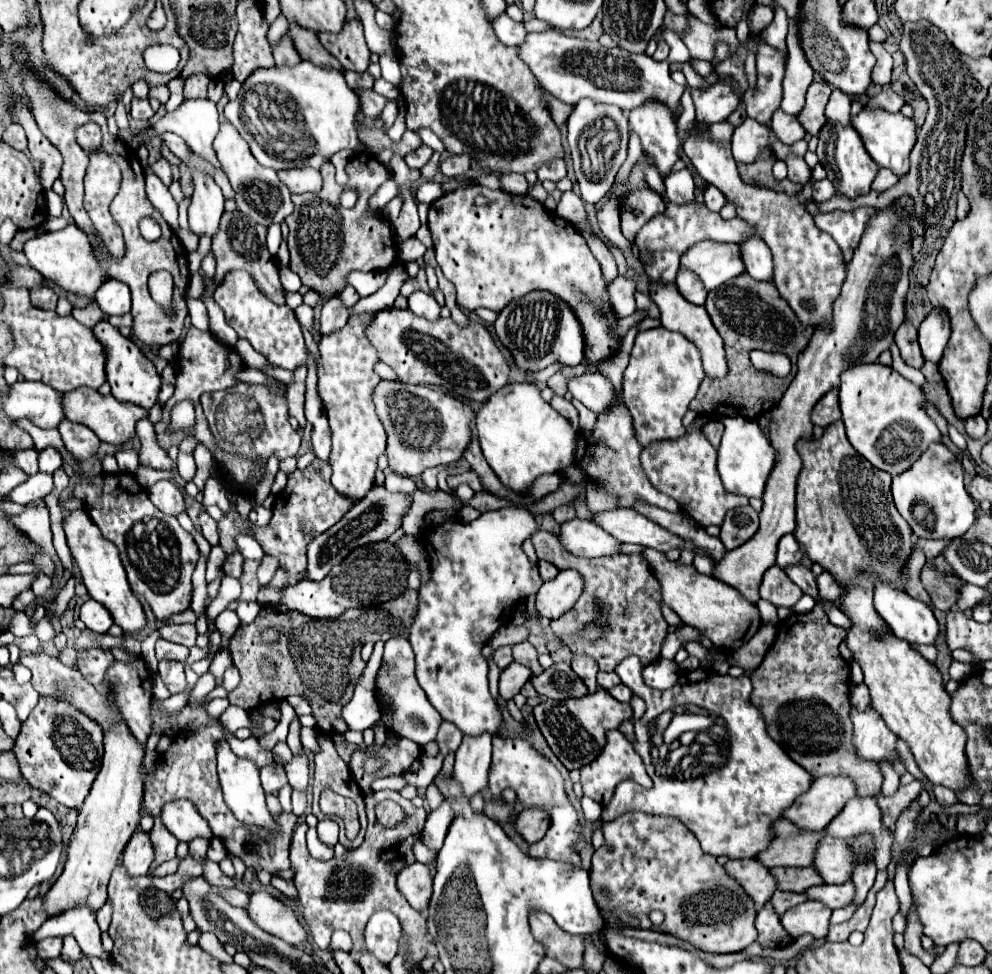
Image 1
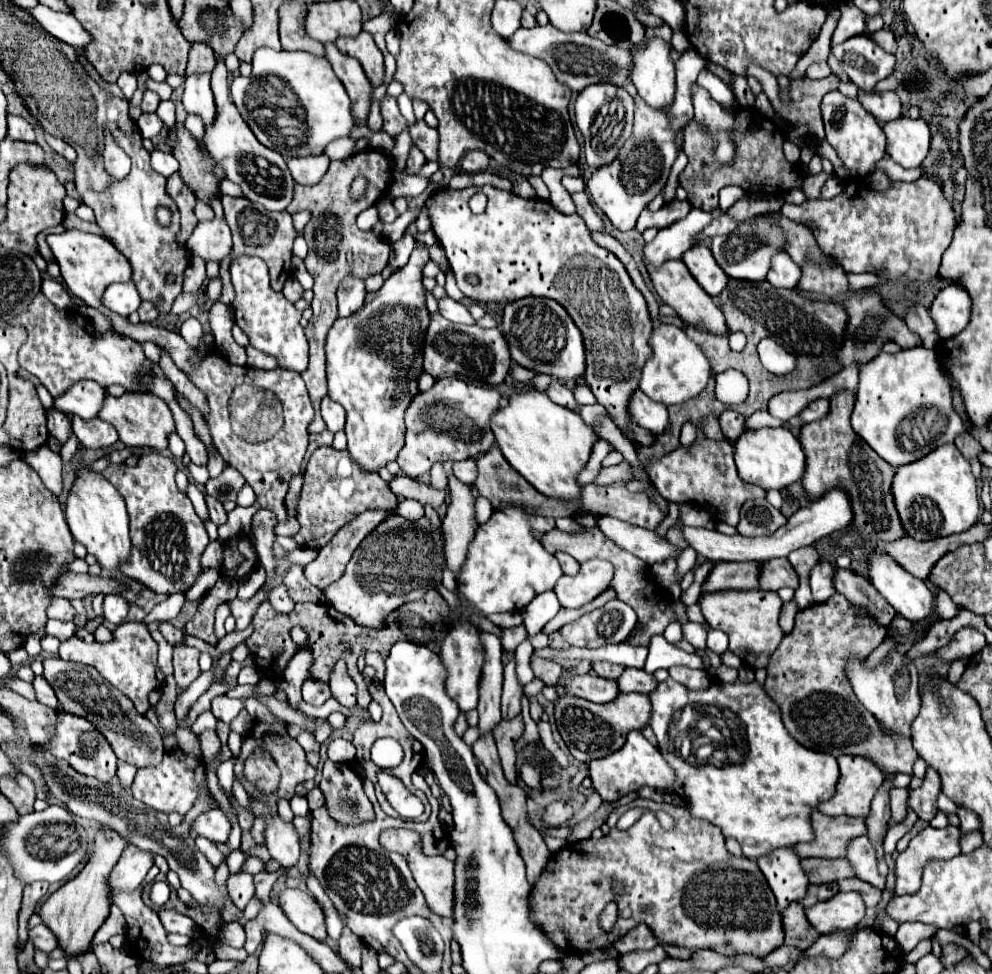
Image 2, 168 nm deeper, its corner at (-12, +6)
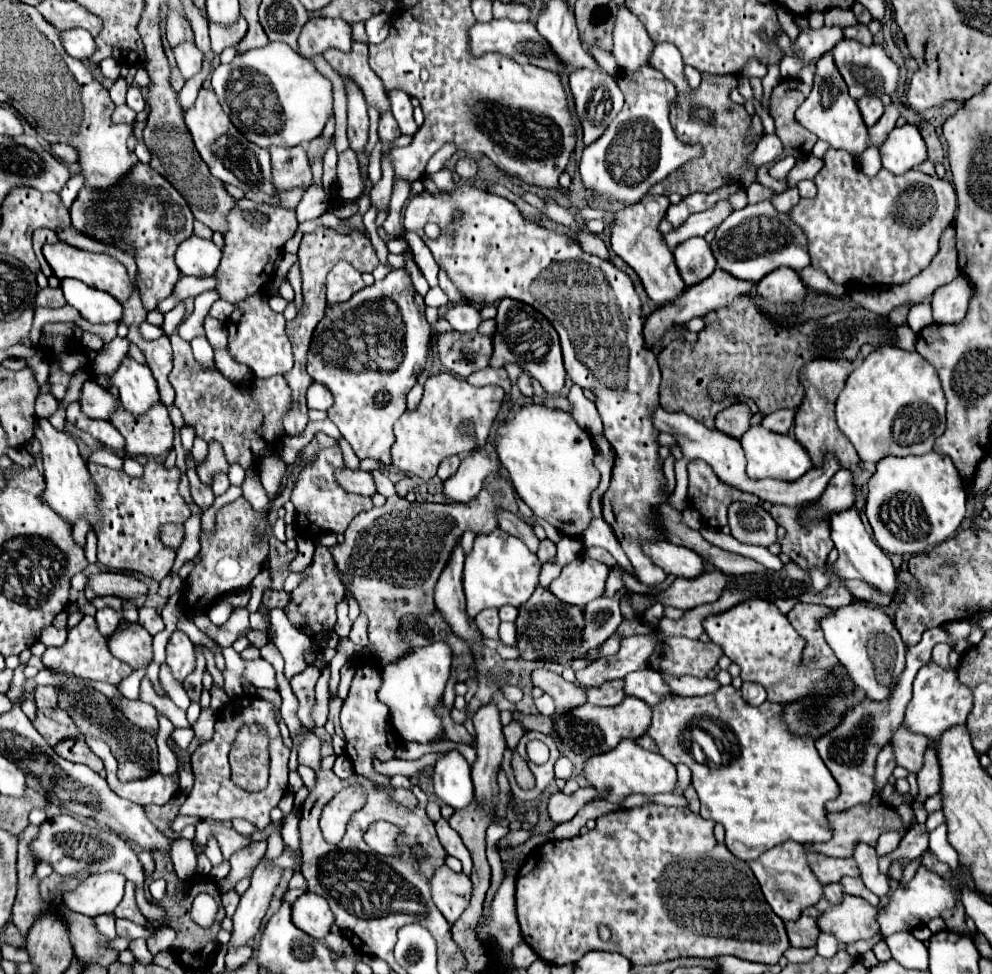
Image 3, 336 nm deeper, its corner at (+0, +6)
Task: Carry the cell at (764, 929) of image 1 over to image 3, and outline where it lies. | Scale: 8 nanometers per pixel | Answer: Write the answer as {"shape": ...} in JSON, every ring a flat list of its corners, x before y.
{"shape":[[808,908,796,922,786,922,790,944,796,948,810,948,816,946,816,938,820,934,820,928,816,924,820,916,820,910]]}

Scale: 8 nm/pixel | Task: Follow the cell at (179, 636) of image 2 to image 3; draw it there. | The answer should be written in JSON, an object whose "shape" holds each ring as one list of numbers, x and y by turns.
{"shape":[[142,606,138,608,138,622,152,634,156,636,158,632,164,630,164,622,162,622,162,616,154,610,154,608,148,608,148,606]]}

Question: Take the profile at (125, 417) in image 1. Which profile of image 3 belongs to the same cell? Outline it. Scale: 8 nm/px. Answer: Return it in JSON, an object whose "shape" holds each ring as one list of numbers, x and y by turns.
{"shape":[[122,406,110,420,126,440,126,452,130,456,162,456,172,450,174,426,166,406,154,406,144,418,132,418]]}

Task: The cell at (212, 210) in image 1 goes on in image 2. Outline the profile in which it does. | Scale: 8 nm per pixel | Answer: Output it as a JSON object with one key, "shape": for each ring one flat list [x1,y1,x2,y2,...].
{"shape":[[212,218,212,220,200,222,194,234,188,238,186,248,192,252,192,256,220,262,220,258,224,258,232,248,232,236,226,220]]}

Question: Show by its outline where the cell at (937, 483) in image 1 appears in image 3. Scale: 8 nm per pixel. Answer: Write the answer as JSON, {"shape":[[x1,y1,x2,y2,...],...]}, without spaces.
{"shape":[[928,452,922,456,886,456,874,476,868,480,866,496,866,516,874,530,878,546,888,554,918,554,924,552,946,538,950,538,966,514,966,492,964,482,948,456,938,452]]}

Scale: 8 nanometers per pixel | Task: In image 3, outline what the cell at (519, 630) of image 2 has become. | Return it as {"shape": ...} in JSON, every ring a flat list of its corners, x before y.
{"shape":[[486,608,482,610,478,616,476,616,476,624,478,624,478,630,482,632,484,638,494,638,498,640,498,608]]}

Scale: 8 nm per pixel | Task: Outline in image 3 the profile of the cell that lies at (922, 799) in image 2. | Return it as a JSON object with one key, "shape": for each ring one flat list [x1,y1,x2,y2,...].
{"shape":[[928,748,926,750,926,760,922,770,918,772,918,786,920,786,920,796,918,800,924,802,926,798,934,796,936,792,940,792,940,784,942,784,942,776,940,776,940,764,938,764,938,756,936,750]]}

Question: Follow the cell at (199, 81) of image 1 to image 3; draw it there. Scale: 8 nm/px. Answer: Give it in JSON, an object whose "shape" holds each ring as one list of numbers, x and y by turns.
{"shape":[[168,10,168,14,166,14,166,36,168,36,170,46,176,46,176,42,180,42,180,40,194,38,190,22,176,10]]}

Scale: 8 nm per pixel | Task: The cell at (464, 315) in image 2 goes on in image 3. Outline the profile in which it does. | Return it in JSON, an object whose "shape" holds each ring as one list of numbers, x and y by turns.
{"shape":[[460,302,460,304,454,304,452,308,448,308,446,316,444,316,452,326,454,330,458,332,474,332,478,330,480,322,482,322,482,316,480,316,480,308,472,302]]}

